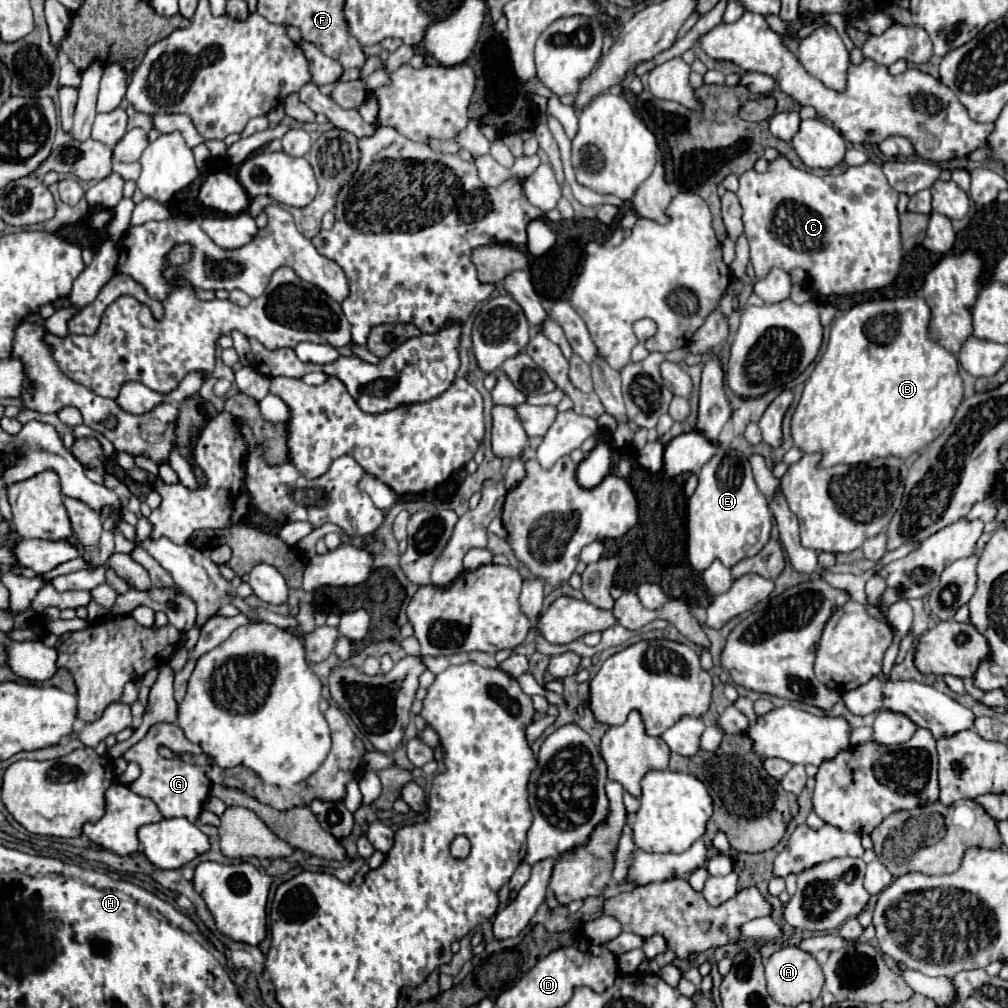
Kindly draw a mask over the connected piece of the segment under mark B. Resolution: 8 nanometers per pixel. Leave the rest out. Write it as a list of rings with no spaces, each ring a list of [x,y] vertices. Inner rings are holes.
[[[919,295],[883,301],[865,301],[835,319],[823,357],[805,383],[803,397],[793,413],[791,433],[803,453],[821,453],[821,467],[839,463],[855,465],[895,455],[909,457],[943,433],[951,423],[961,399],[963,381],[955,355],[929,337],[931,309]]]

